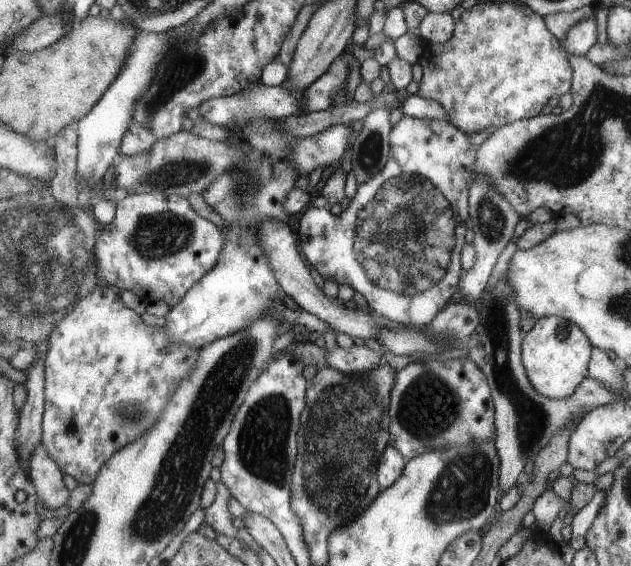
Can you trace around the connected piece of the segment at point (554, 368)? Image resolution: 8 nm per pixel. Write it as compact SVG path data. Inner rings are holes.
M549 315L538 318L522 337L522 365L534 389L550 399L567 398L587 377L593 344L575 323Z

